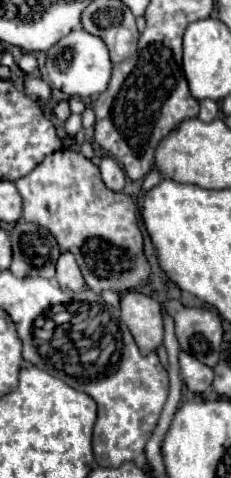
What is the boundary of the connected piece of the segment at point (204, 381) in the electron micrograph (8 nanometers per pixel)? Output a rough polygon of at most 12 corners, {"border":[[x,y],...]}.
{"border":[[180,352],[180,378],[194,394],[210,390],[214,370]]}

